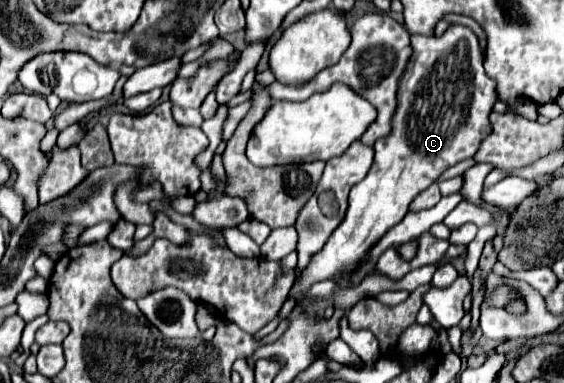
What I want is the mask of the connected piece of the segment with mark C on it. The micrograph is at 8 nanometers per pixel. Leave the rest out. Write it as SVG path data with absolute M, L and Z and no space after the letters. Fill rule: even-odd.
M453 24L437 38L411 36L411 48L413 54L399 80L399 104L391 118L391 132L375 142L375 162L367 178L353 186L347 218L295 282L291 294L297 298L311 282L349 276L369 248L403 220L415 196L437 182L449 166L473 156L483 138L491 134L489 114L499 100L497 84L483 70L483 54L473 30ZM419 110L429 110L431 122L421 122Z

